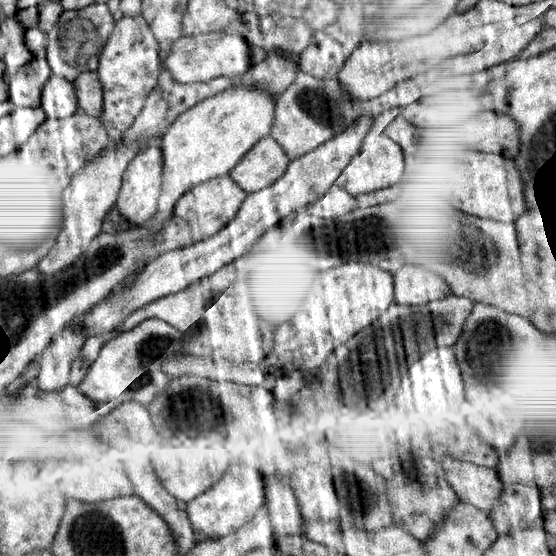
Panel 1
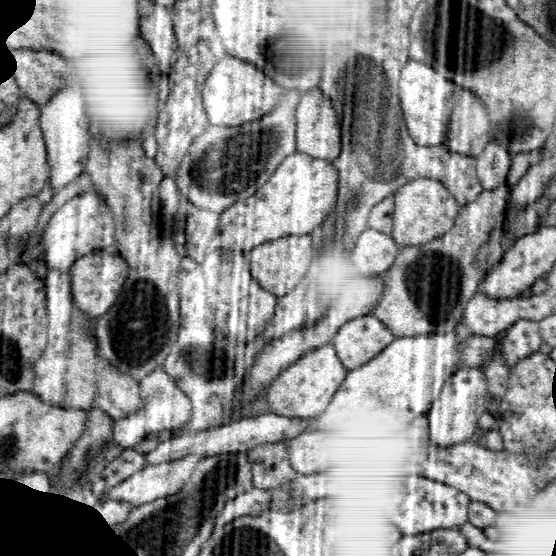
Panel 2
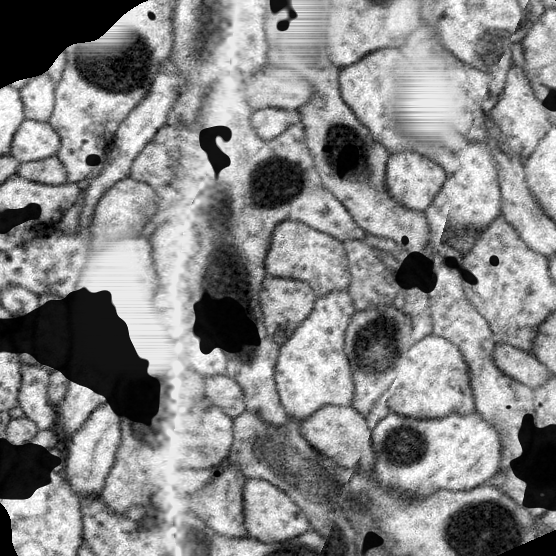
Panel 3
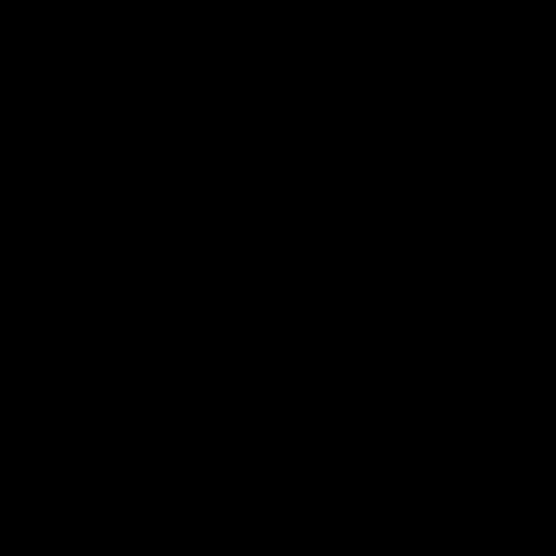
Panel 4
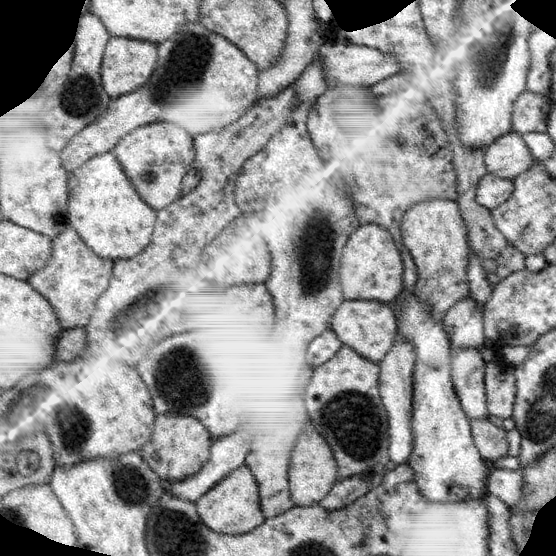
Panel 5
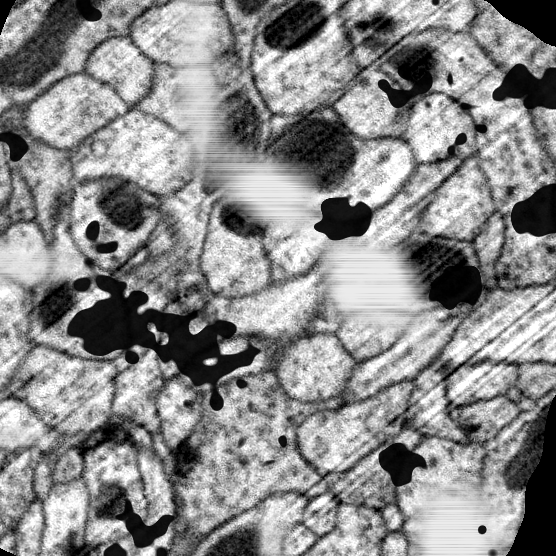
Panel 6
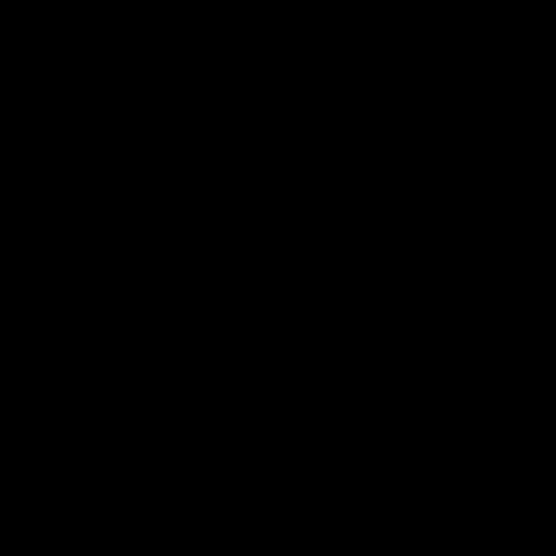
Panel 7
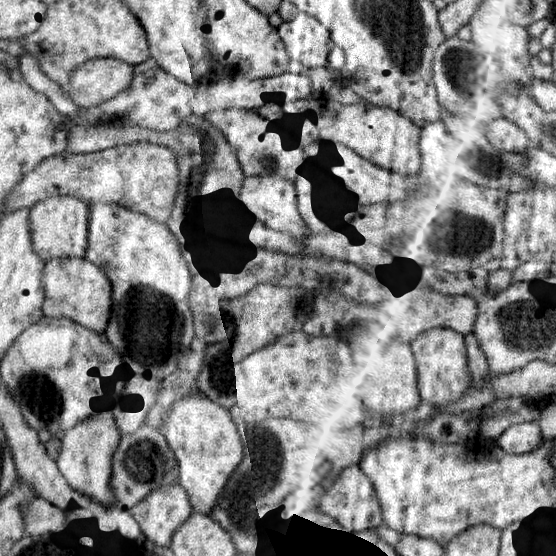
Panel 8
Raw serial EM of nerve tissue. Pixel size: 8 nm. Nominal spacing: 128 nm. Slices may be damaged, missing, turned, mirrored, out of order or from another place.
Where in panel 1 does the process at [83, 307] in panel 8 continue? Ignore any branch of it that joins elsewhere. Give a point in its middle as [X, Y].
[412, 285]

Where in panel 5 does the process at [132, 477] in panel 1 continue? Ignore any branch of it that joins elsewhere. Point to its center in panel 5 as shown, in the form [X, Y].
[344, 63]

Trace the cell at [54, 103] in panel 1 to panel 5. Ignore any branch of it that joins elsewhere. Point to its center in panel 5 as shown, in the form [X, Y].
[507, 156]

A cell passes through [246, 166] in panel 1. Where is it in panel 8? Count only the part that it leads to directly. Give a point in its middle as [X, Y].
[263, 148]

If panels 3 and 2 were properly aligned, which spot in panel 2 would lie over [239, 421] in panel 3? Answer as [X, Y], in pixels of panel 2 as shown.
[389, 192]

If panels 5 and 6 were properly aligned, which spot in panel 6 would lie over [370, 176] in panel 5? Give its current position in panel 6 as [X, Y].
[244, 423]

